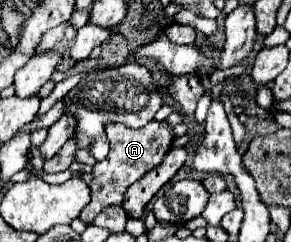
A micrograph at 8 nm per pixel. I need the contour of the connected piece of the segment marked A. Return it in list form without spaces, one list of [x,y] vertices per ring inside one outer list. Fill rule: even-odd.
[[[151,120],[147,126],[139,128],[139,130],[133,130],[125,124],[111,124],[107,122],[105,124],[105,134],[107,134],[107,140],[109,140],[109,154],[105,160],[101,162],[95,162],[93,166],[93,180],[89,182],[89,190],[91,190],[91,202],[87,204],[87,208],[79,214],[81,222],[85,222],[87,226],[93,224],[93,218],[107,206],[113,206],[113,204],[121,204],[123,202],[123,194],[125,190],[137,182],[139,178],[143,178],[149,170],[153,170],[155,166],[159,166],[165,158],[165,154],[169,152],[171,148],[171,142],[175,138],[173,134],[173,128],[167,124],[167,122],[157,122],[157,120]]]

